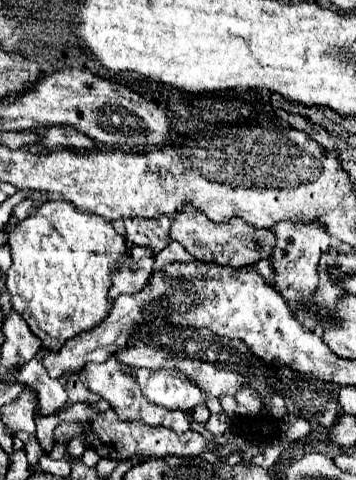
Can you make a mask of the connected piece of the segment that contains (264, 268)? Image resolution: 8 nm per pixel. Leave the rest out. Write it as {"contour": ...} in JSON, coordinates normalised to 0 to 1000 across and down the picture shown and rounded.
{"contour":[[[758,538],[713,550],[713,563],[719,563],[736,579],[747,579],[747,588],[753,588],[758,596],[770,596],[770,588],[764,588],[764,579],[770,579],[770,558],[758,558]]]}

